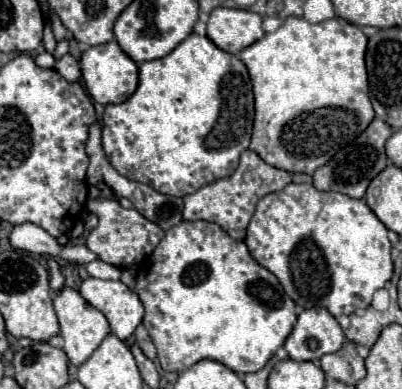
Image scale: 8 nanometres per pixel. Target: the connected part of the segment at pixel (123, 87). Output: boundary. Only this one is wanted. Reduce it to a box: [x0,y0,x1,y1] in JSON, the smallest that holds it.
[81,40,139,104]

